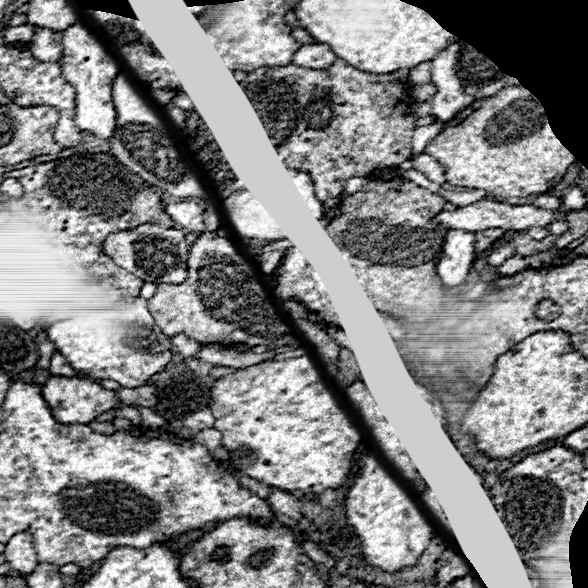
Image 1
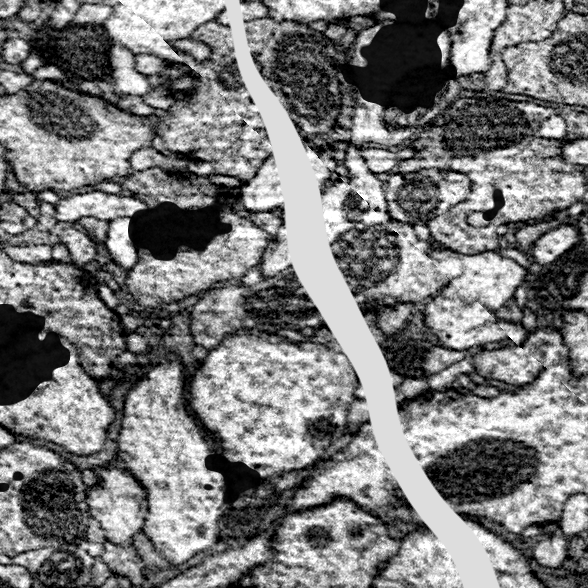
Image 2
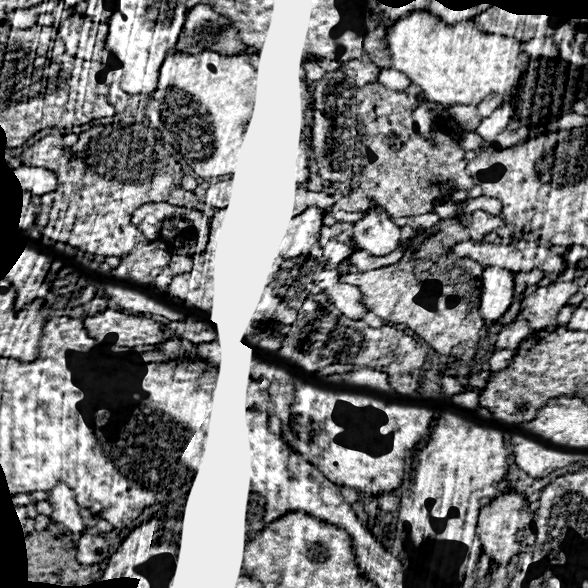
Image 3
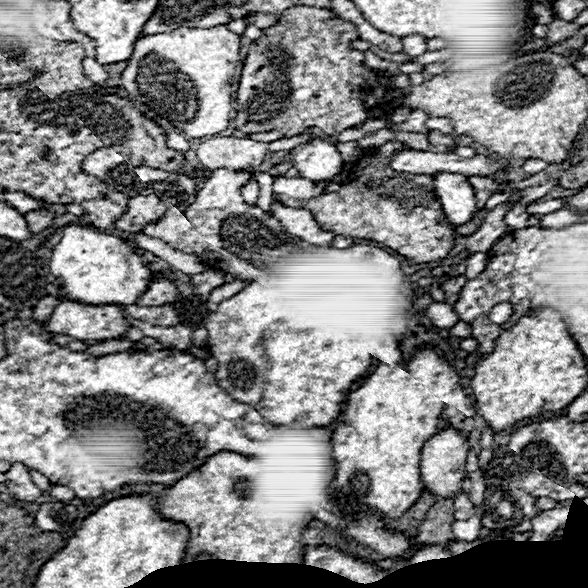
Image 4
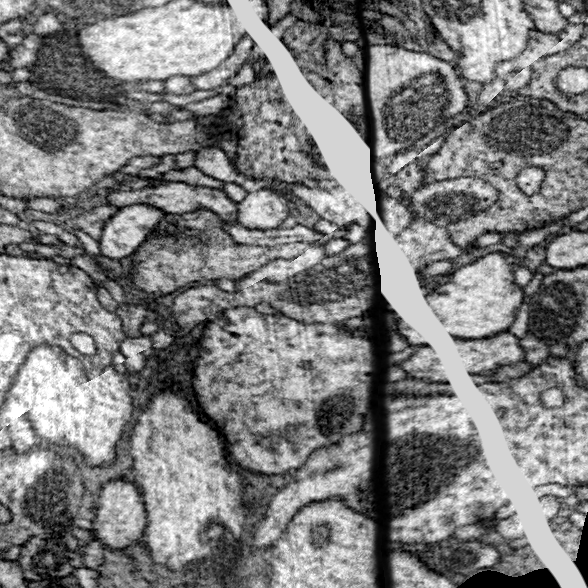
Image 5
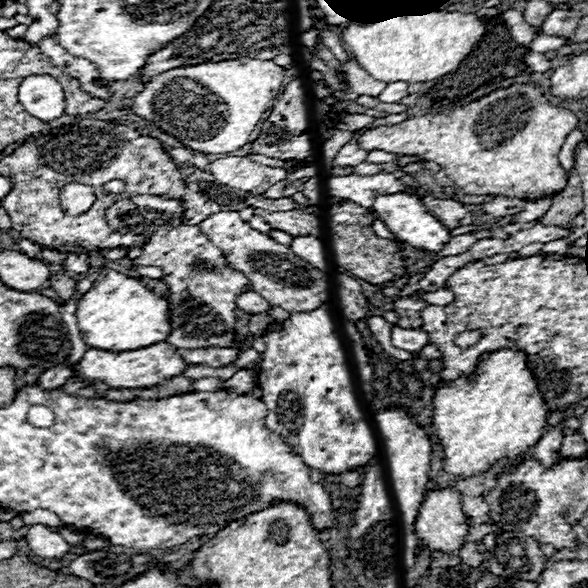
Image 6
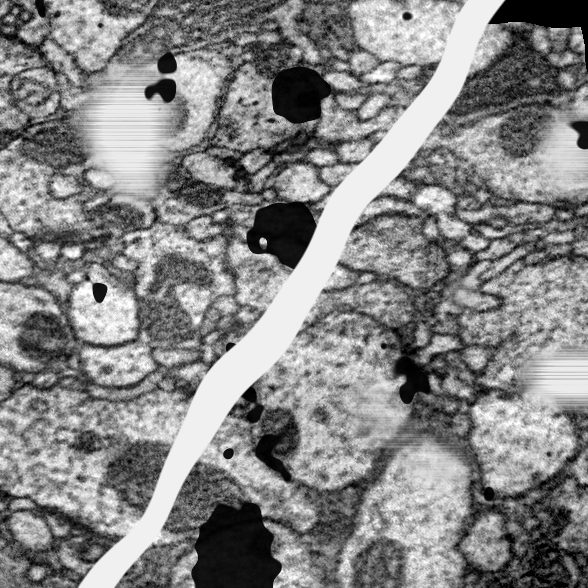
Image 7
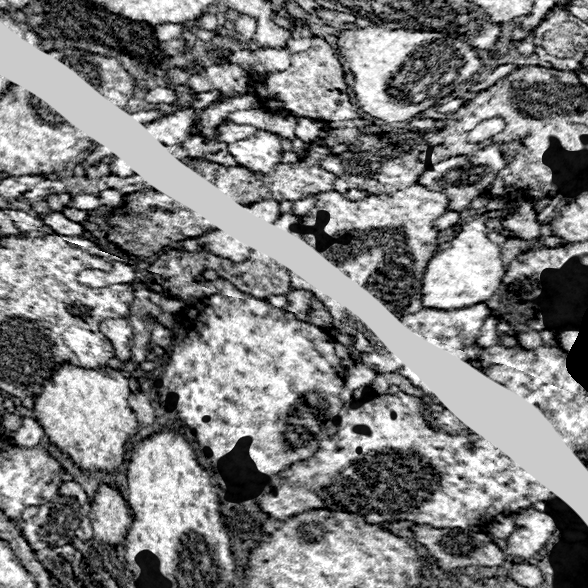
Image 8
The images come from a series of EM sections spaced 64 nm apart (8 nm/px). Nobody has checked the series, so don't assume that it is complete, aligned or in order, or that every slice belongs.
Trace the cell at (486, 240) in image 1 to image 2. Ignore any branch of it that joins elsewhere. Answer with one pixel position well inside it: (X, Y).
(94, 226)

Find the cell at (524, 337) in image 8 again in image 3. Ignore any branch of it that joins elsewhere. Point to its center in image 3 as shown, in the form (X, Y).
(96, 304)

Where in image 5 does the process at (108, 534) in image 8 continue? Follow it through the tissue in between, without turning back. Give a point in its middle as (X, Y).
(121, 513)

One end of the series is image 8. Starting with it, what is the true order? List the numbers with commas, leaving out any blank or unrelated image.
8, 7, 6, 5, 4, 3, 2, 1

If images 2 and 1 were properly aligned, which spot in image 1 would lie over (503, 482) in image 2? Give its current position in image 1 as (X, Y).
(94, 523)

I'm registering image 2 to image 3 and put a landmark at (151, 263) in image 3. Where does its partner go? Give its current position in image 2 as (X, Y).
(453, 231)

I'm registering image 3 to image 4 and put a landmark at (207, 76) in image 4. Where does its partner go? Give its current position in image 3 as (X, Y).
(223, 111)

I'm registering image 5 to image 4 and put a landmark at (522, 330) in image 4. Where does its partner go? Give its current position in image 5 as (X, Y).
(64, 359)

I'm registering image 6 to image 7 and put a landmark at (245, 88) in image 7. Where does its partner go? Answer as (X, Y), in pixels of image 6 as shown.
(293, 102)

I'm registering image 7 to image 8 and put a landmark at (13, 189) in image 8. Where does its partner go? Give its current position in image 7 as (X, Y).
(543, 218)

